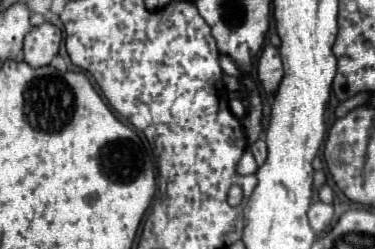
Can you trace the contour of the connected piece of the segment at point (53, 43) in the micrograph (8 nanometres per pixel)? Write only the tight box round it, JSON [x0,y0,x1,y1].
[23,22,61,68]

